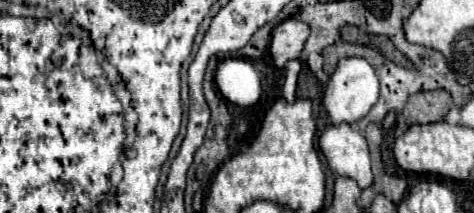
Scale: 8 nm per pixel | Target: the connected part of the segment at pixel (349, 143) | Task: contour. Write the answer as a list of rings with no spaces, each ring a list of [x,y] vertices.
[[[344,122],[326,128],[318,144],[332,172],[354,178],[360,188],[368,188],[372,184],[372,170],[368,144],[362,133],[357,123]]]

